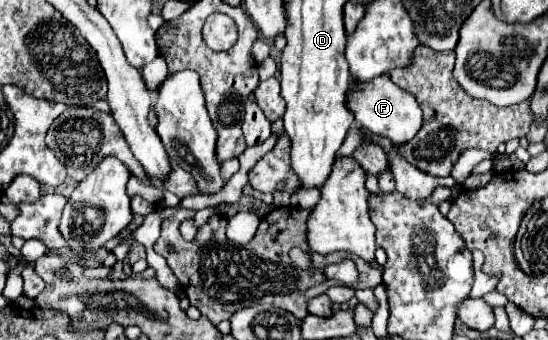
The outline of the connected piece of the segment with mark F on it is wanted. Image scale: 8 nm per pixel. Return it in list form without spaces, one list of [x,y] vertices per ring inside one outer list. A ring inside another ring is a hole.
[[[379,76],[367,84],[353,82],[353,92],[349,94],[347,104],[349,104],[349,110],[353,112],[355,120],[359,122],[359,126],[391,140],[395,146],[401,146],[407,140],[415,138],[421,128],[421,122],[423,122],[423,112],[421,112],[417,100],[409,92],[405,92],[397,84],[393,84],[389,76]]]

